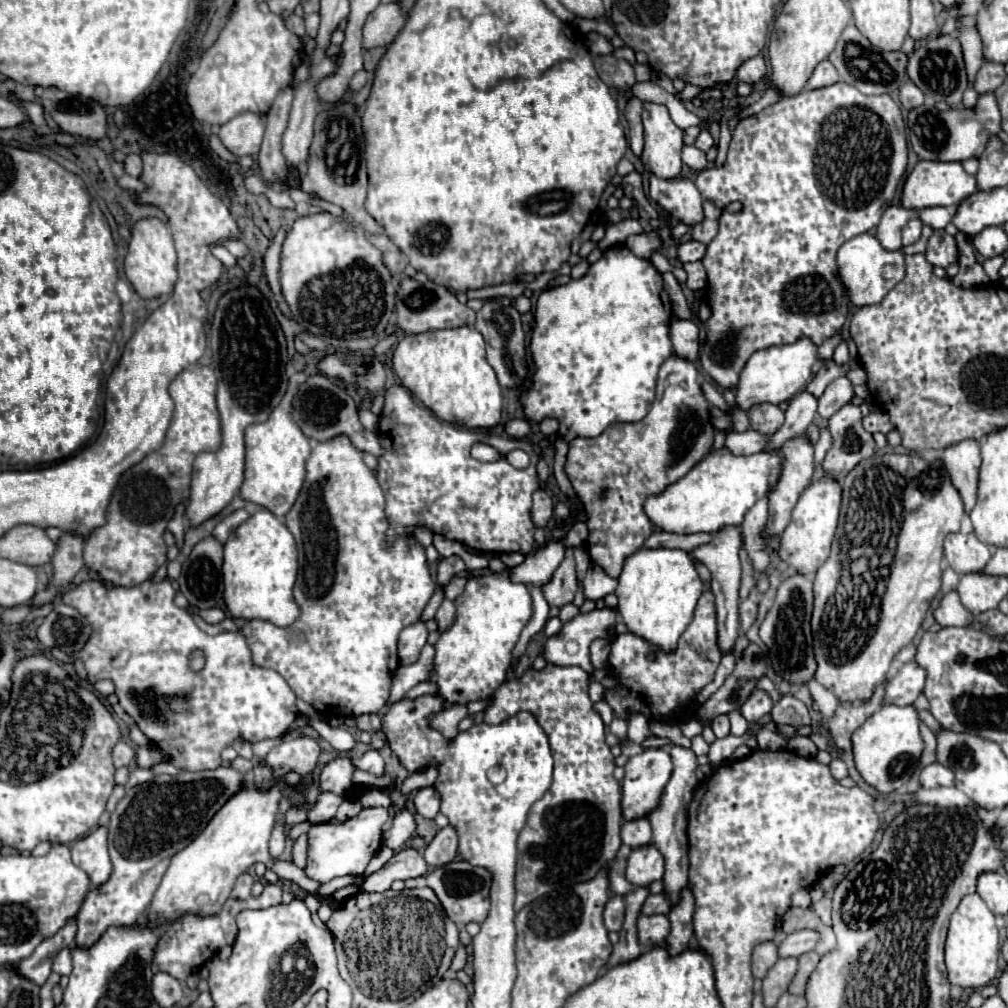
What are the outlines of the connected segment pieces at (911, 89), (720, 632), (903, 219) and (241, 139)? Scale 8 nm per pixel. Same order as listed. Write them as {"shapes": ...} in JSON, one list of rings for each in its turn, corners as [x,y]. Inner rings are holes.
{"shapes":[[[[907,82],[907,84],[901,86],[899,100],[901,100],[903,108],[913,110],[913,108],[917,108],[917,106],[921,106],[925,102],[925,96],[923,96],[923,92],[913,82]]],[[[725,526],[717,534],[713,534],[711,542],[695,548],[689,552],[691,558],[697,558],[703,562],[711,572],[711,592],[715,596],[715,612],[717,612],[717,646],[721,648],[721,654],[727,654],[735,648],[735,642],[739,638],[739,618],[737,618],[737,606],[739,606],[739,586],[741,586],[741,550],[743,538],[741,530],[737,526]]],[[[889,206],[881,216],[881,222],[877,224],[877,240],[881,242],[881,246],[889,248],[889,252],[901,250],[901,228],[907,224],[907,220],[915,216],[915,210],[907,210],[903,206]]],[[[243,112],[221,126],[219,138],[223,146],[235,156],[239,158],[247,154],[255,156],[259,152],[265,128],[267,128],[265,116],[255,112]]]]}

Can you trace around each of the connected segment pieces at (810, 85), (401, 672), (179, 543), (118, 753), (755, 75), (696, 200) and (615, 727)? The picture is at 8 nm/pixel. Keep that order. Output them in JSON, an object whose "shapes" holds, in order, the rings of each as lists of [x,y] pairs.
{"shapes":[[[[823,60],[811,74],[809,82],[807,82],[807,90],[815,90],[815,88],[823,88],[823,86],[831,86],[839,82],[839,76],[837,76],[837,70],[833,68],[833,64],[829,60]]],[[[426,643],[425,648],[421,650],[419,660],[415,664],[409,666],[399,666],[395,676],[393,676],[393,686],[391,686],[391,696],[388,702],[378,713],[383,718],[389,710],[389,702],[397,702],[407,690],[411,690],[413,686],[417,686],[419,682],[423,682],[425,678],[429,678],[431,674],[431,664],[433,664],[433,646]]],[[[179,504],[175,508],[175,514],[173,518],[169,521],[168,529],[172,532],[176,539],[176,546],[181,549],[184,543],[184,536],[189,527],[189,522],[185,518],[185,505]]],[[[119,742],[115,746],[115,750],[113,750],[113,762],[115,762],[117,768],[131,766],[135,762],[135,756],[137,756],[135,748],[131,744],[127,744],[127,742]]],[[[755,56],[755,58],[749,58],[745,60],[739,68],[737,68],[737,78],[747,82],[747,84],[753,84],[757,80],[761,80],[765,74],[765,60],[763,56]]],[[[651,176],[649,194],[661,204],[661,208],[671,214],[671,218],[677,218],[679,222],[693,226],[703,220],[703,196],[687,178],[661,180],[657,176]]],[[[614,716],[613,721],[609,726],[610,732],[616,735],[620,741],[626,739],[627,728],[627,722],[618,716]]]]}

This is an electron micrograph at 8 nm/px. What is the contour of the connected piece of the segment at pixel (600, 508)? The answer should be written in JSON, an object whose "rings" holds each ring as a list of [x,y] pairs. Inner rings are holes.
{"rings":[[[671,354],[659,368],[657,380],[657,398],[649,410],[649,414],[641,420],[641,428],[625,426],[625,424],[611,424],[601,436],[597,438],[575,438],[569,444],[569,454],[565,462],[565,472],[579,496],[585,504],[587,526],[589,526],[589,542],[587,552],[591,560],[605,568],[605,572],[613,578],[619,578],[625,560],[641,548],[645,538],[651,534],[651,520],[643,512],[643,502],[651,494],[663,492],[669,484],[677,482],[685,476],[701,458],[705,458],[711,450],[715,428],[709,422],[709,404],[703,398],[701,386],[697,382],[699,372],[693,362]]]}

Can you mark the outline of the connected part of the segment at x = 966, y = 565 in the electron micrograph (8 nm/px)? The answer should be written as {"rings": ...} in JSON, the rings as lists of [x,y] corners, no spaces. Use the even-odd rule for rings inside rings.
{"rings":[[[949,534],[945,538],[945,560],[957,574],[979,572],[989,562],[989,546],[975,534]]]}

